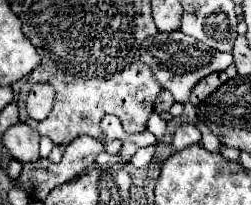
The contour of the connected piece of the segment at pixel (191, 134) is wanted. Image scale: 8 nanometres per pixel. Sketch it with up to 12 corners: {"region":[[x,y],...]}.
{"region":[[180,125],[174,133],[176,151],[200,143],[196,125]]}

